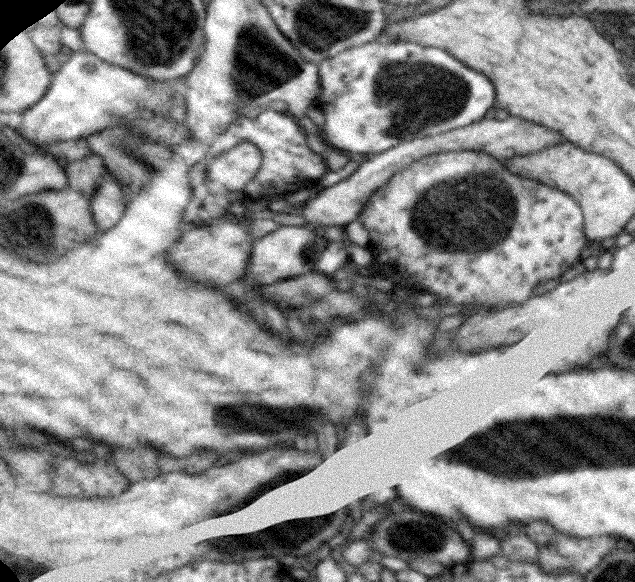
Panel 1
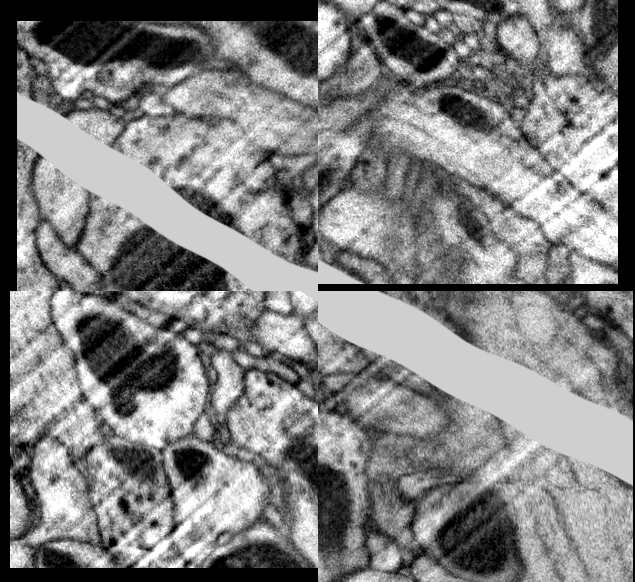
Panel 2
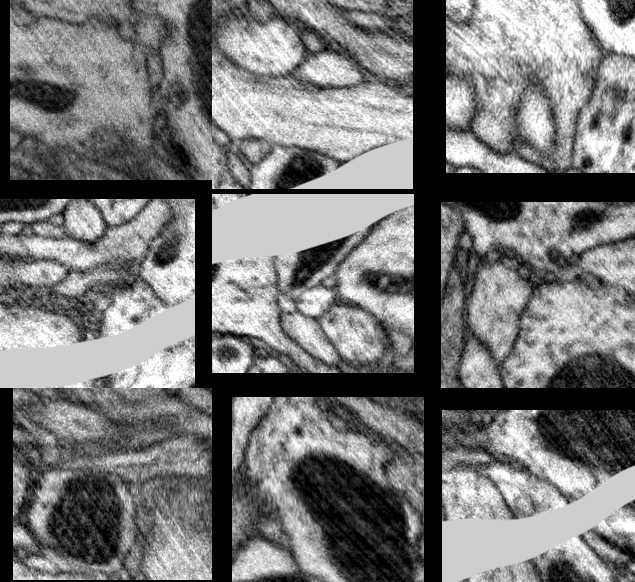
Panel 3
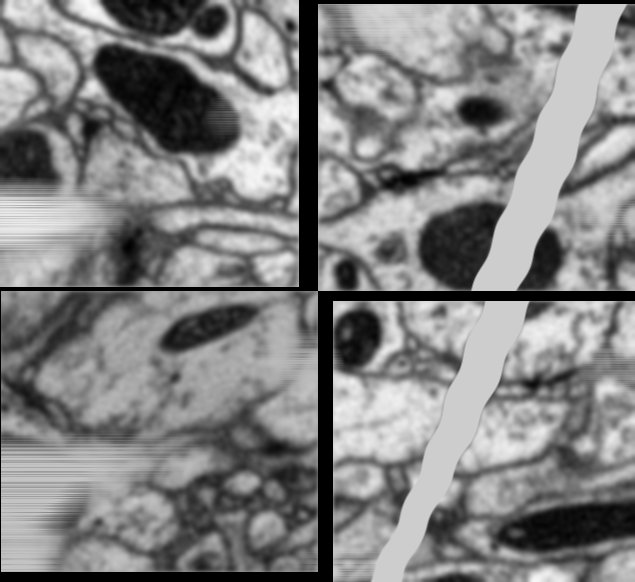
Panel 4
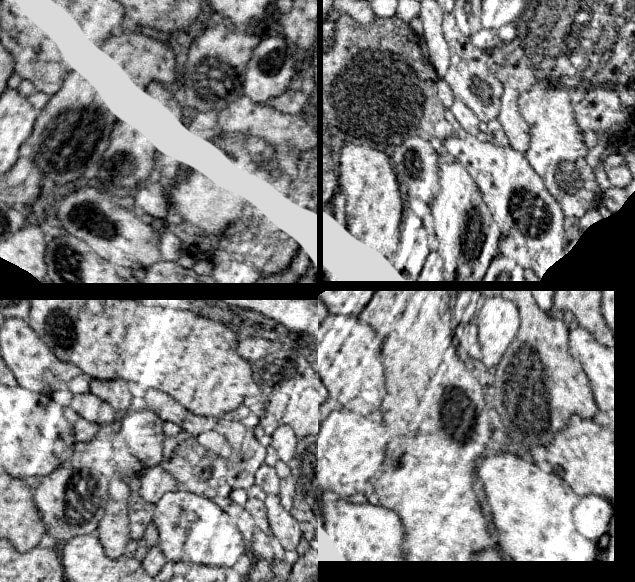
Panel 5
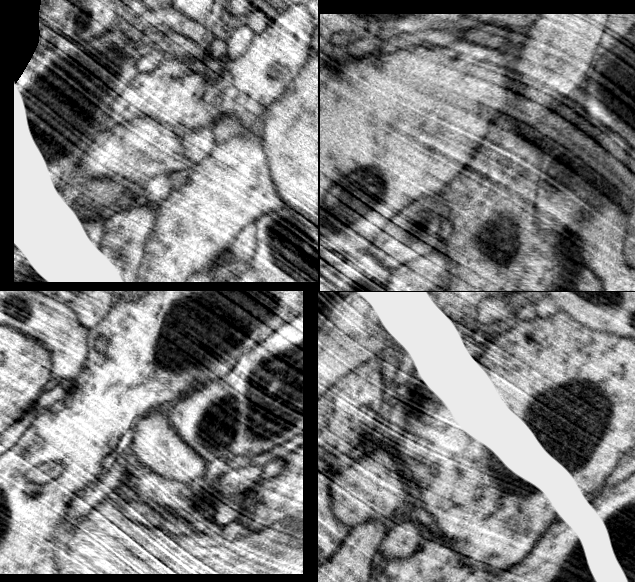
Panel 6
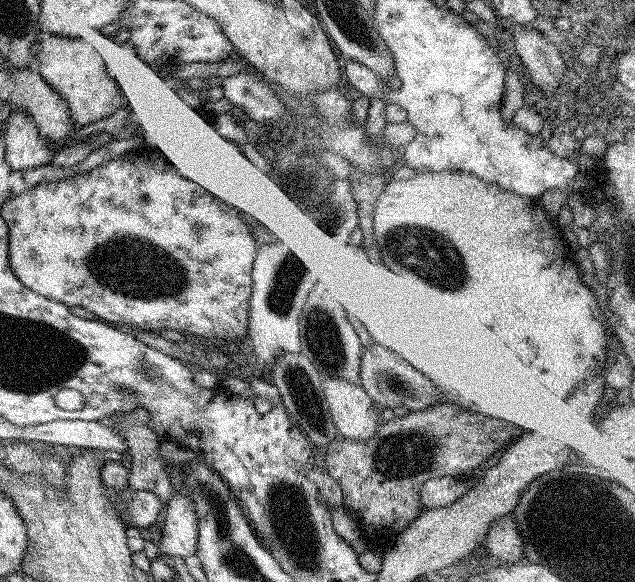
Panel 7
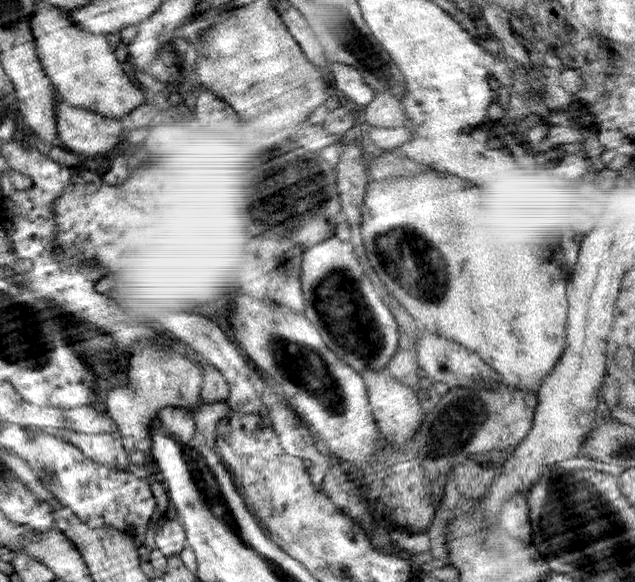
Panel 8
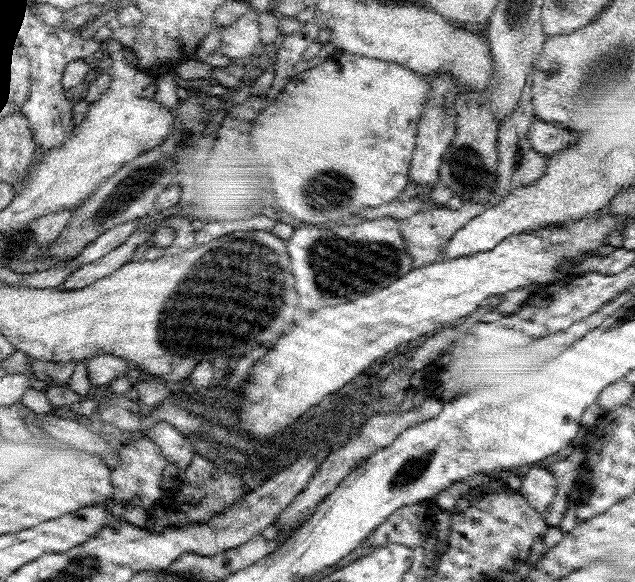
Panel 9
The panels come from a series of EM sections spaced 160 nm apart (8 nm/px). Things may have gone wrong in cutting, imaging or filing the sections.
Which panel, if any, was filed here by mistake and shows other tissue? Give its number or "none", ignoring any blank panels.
5

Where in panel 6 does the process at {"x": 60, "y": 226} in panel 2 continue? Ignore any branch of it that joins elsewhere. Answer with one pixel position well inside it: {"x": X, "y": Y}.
{"x": 375, "y": 487}

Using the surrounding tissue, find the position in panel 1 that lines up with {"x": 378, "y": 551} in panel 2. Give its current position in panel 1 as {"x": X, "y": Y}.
{"x": 87, "y": 154}

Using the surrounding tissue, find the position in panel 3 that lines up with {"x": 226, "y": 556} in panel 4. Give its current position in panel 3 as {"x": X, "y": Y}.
{"x": 107, "y": 265}

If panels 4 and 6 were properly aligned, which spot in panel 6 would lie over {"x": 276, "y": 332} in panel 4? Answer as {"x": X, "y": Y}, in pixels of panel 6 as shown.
{"x": 312, "y": 196}

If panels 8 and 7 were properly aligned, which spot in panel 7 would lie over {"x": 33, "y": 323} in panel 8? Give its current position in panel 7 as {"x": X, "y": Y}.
{"x": 20, "y": 348}

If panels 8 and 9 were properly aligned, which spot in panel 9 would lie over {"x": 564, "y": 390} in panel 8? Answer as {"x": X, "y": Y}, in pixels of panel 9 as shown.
{"x": 454, "y": 61}

